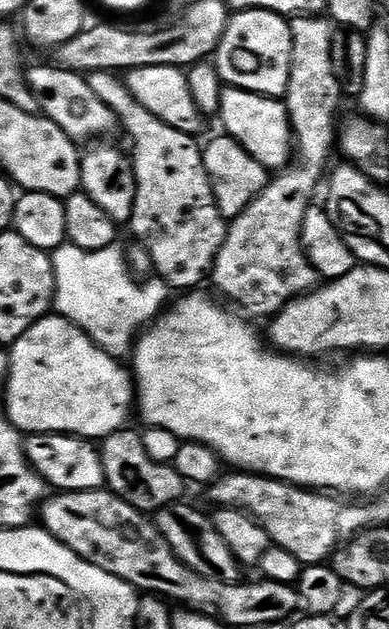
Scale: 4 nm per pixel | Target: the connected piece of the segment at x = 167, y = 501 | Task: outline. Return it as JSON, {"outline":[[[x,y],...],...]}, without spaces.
{"outline":[[[132,428],[116,430],[100,443],[101,463],[105,473],[105,486],[115,496],[142,512],[156,512],[164,506],[172,506],[182,501],[181,493],[187,483],[177,471],[176,465],[156,462],[149,455],[145,442]]]}

